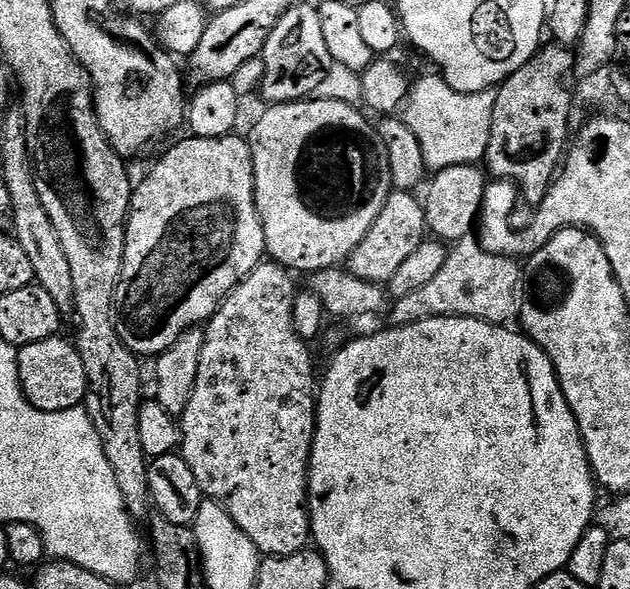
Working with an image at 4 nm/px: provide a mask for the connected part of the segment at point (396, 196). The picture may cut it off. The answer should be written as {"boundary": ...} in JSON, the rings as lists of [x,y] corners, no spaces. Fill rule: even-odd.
{"boundary":[[[409,190],[390,191],[379,218],[375,218],[371,230],[367,230],[366,237],[349,256],[348,271],[364,280],[384,285],[395,274],[395,270],[403,266],[405,259],[426,240],[425,206],[418,197],[416,200],[413,196],[416,195]]]}

